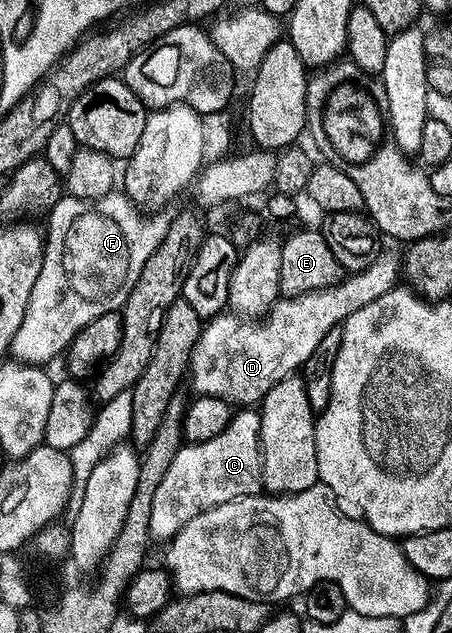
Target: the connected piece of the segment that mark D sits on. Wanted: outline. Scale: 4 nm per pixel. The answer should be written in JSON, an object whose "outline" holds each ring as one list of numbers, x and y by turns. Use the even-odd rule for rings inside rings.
{"outline":[[383,251,377,259,360,272,343,277,338,283,324,287,320,291,291,297,281,297,262,319,247,318,235,312,219,313,203,327,202,334,193,348,190,359,190,379,194,382,194,392,197,395,224,397,230,403,242,406,252,406,259,403,264,394,286,376,293,375,305,367,316,346,324,338,328,330,339,327,342,323,376,298,382,297,393,289,400,278,399,257]]}

